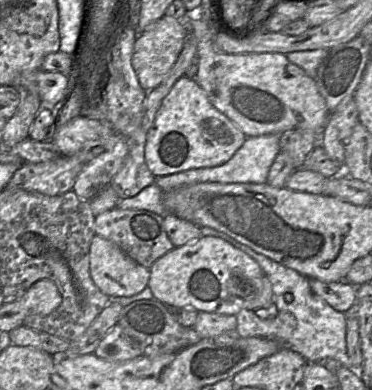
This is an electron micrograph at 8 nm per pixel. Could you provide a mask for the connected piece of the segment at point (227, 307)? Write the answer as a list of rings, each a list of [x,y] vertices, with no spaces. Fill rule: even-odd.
[[[201,236],[197,240],[194,240],[192,242],[186,243],[183,246],[180,247],[174,247],[173,250],[169,251],[165,255],[163,255],[161,258],[159,258],[149,269],[150,270],[150,279],[148,282],[148,287],[151,289],[154,299],[162,302],[166,306],[176,306],[181,308],[193,308],[197,310],[198,312],[208,312],[208,313],[216,313],[221,315],[237,315],[242,309],[244,308],[244,302],[247,294],[249,291],[255,291],[260,292],[262,290],[262,279],[264,276],[264,272],[258,265],[258,263],[252,259],[249,255],[247,255],[242,250],[239,250],[238,248],[235,248],[225,240],[213,237],[213,236]],[[234,295],[234,301],[230,302],[229,296]]]

